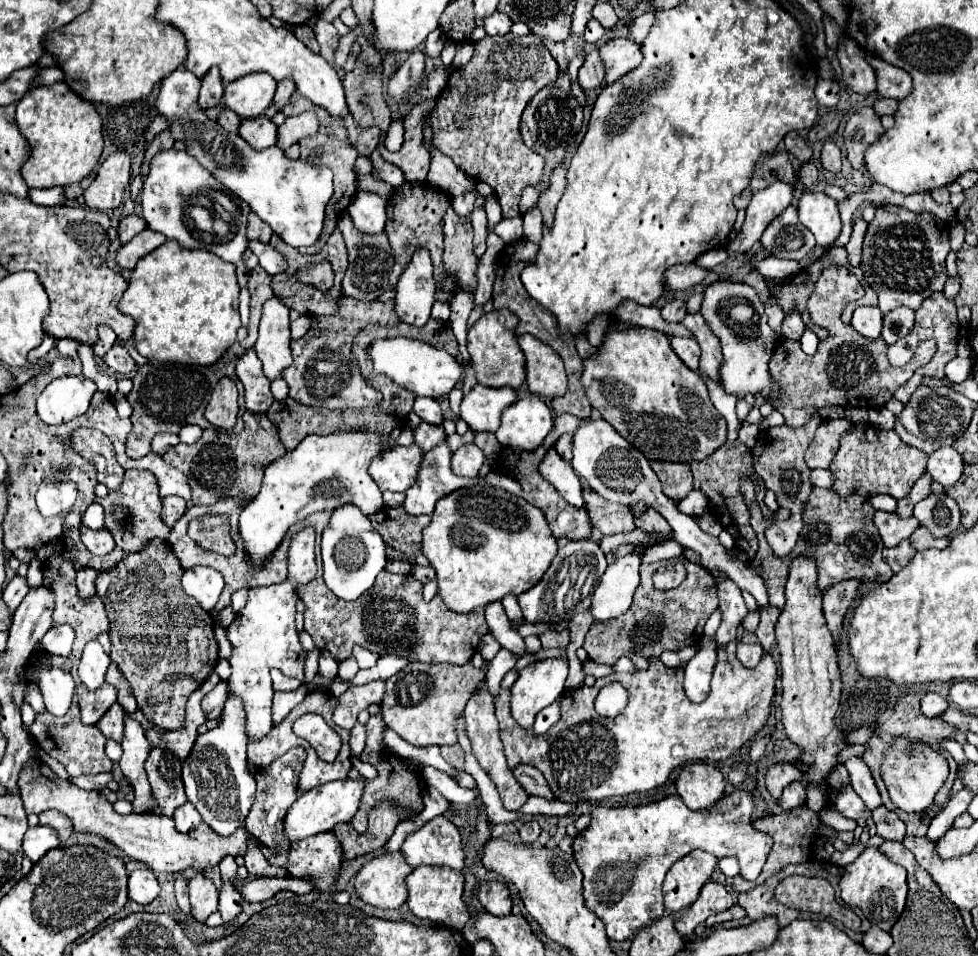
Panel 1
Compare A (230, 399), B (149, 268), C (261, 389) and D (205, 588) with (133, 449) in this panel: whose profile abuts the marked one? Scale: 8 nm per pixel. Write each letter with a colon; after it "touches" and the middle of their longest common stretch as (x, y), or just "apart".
A: touches (210, 397)
B: touches (189, 364)
C: touches (235, 364)
D: apart

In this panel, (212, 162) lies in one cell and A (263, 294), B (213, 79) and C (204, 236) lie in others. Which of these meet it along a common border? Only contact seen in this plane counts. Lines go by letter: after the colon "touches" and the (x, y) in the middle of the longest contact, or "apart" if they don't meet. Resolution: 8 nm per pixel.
A: apart
B: touches (198, 95)
C: touches (217, 180)

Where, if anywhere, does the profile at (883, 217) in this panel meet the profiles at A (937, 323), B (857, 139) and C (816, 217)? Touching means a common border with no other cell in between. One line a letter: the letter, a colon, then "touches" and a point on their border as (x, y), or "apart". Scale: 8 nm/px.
A: touches (927, 297)
B: apart
C: apart

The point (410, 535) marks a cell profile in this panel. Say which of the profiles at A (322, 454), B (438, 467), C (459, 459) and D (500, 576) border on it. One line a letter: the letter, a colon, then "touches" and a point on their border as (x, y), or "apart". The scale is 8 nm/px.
A: touches (375, 512)
B: touches (414, 514)
C: apart
D: touches (422, 539)

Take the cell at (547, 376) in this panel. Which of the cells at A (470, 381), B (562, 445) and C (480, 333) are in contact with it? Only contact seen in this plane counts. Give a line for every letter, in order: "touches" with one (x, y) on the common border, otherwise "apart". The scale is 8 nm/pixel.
A: apart
B: apart
C: touches (524, 358)

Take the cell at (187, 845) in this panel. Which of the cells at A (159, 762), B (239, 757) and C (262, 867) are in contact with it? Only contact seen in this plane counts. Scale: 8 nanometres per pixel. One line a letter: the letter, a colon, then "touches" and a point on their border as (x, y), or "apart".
A: touches (162, 814)
B: touches (220, 833)
C: touches (247, 845)

